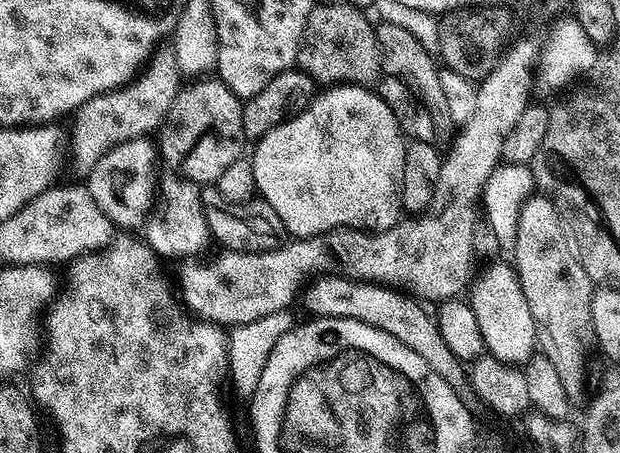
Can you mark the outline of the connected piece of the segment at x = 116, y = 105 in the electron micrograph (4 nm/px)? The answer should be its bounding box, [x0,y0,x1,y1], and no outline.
[71,44,183,175]

